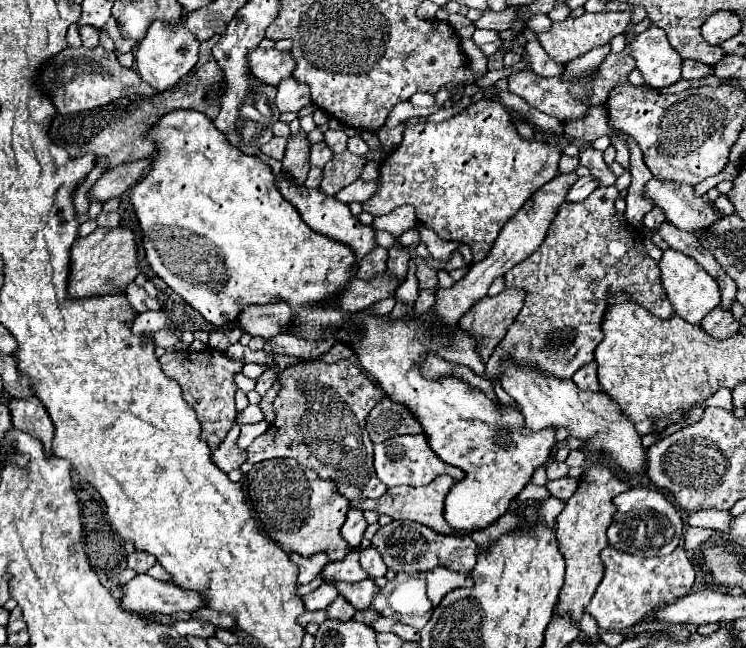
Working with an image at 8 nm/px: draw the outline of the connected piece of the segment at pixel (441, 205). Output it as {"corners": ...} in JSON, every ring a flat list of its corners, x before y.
{"corners":[[483,98,445,122,421,122,405,128,399,148,379,164,379,190,363,202,363,210,381,216,397,206,411,204,415,206,419,222,435,230,443,240,467,244,473,262,479,262,487,256,501,226,531,198,533,192,557,176,557,164,559,150,553,144,521,138,503,104]]}

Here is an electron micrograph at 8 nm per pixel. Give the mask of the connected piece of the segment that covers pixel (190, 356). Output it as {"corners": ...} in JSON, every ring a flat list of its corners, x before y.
{"corners":[[207,348,203,352,165,352,161,358,161,370,179,382,179,386,183,388,185,400,187,404,195,410,199,422,201,422,201,438,205,438,205,442,209,444,209,448,217,448,219,442,227,436,227,432,233,426,233,420,237,416,235,410,235,382,233,382,233,374,241,370,243,362,231,360,227,358,223,352]]}

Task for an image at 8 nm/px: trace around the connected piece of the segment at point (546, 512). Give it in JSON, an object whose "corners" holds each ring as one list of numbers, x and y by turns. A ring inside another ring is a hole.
{"corners":[[547,498,547,500,541,504,539,514,543,516,545,524,553,524,553,522,557,520,557,516,561,514,561,510,563,510,563,502,561,502,561,500,557,500,557,498]]}

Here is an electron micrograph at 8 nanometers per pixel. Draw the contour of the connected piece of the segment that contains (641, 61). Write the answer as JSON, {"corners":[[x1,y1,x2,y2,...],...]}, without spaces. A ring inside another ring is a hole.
{"corners":[[649,26,645,32,631,38,627,42,627,48,635,58,637,70,643,74,645,84,663,88,681,80,683,58,667,42,665,30]]}

